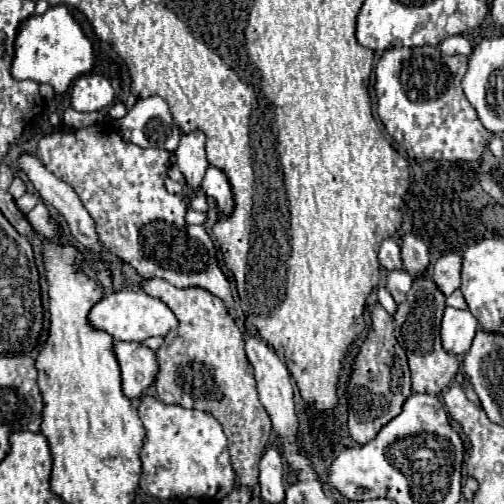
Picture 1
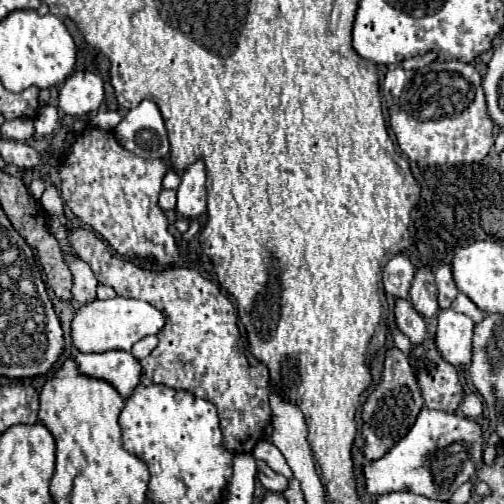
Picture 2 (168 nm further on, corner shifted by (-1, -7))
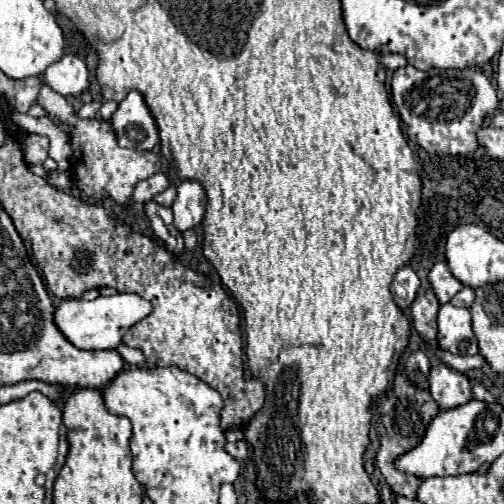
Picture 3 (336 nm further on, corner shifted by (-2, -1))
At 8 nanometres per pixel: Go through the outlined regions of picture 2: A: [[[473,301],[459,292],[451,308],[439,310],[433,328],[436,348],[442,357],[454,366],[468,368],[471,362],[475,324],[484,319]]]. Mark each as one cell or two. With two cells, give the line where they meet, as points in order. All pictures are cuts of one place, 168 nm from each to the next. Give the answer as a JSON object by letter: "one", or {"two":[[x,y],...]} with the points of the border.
{"A":{"two":[[451,308],[458,312],[463,312],[474,324]]}}

